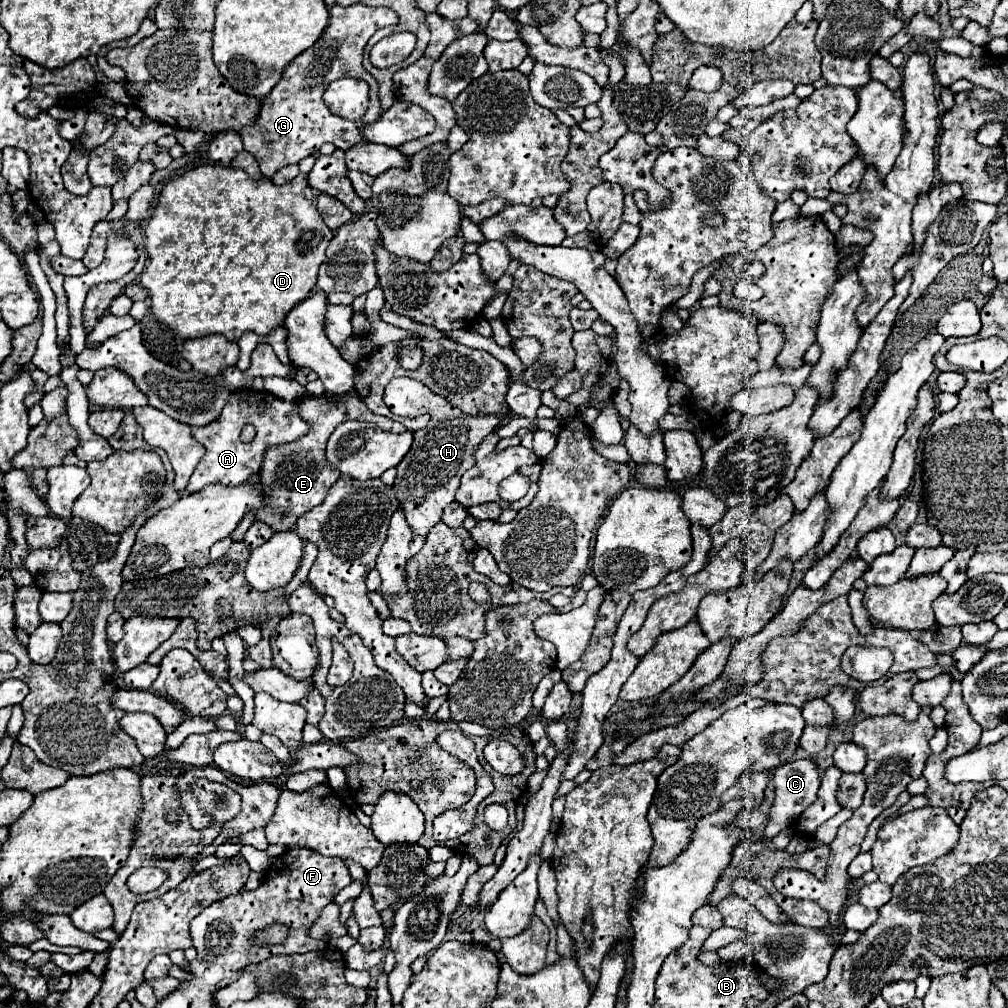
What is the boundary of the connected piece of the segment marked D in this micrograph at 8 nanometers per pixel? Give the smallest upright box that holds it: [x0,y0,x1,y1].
[141,164,333,342]

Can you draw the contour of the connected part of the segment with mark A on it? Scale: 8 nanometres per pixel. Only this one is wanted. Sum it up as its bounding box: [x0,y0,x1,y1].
[187,390,309,492]

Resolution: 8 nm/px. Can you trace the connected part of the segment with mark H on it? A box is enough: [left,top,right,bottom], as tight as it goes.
[385,378,499,536]

